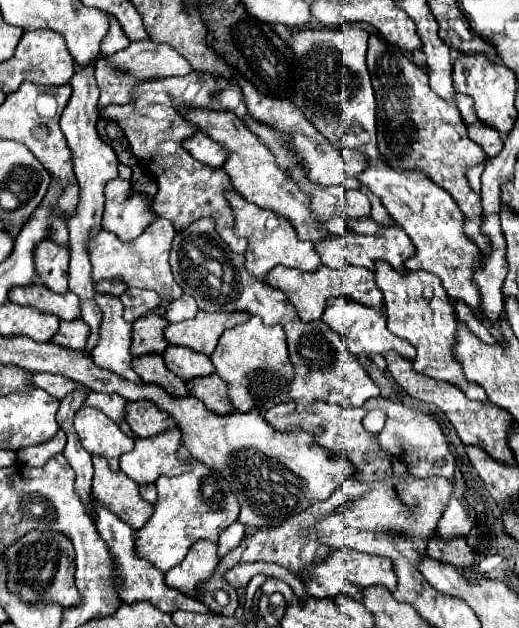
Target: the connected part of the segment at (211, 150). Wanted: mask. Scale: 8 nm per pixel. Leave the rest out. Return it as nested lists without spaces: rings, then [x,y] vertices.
[[[196,131],[188,143],[184,143],[184,149],[198,159],[200,163],[208,165],[208,167],[222,167],[226,163],[228,151],[224,151],[220,147],[220,143],[216,143],[214,139],[210,139],[204,131]]]

